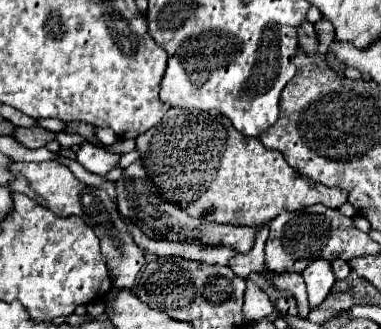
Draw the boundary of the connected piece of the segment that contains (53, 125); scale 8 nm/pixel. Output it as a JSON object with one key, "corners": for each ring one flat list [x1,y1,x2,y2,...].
{"corners":[[39,119,37,123,39,123,39,127,47,127,53,133,67,133,67,123,63,123,63,121,57,121,57,119]]}

